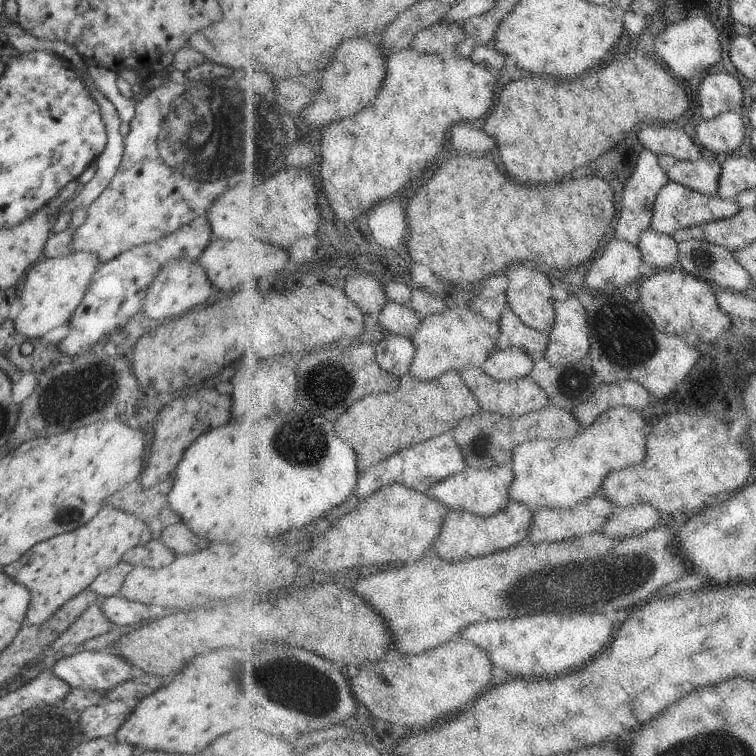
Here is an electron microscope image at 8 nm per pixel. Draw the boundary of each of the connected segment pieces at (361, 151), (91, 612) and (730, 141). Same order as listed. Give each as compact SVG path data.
M410 46L391 55L388 66L384 88L374 106L350 119L336 121L324 130L323 190L336 214L344 220L354 220L370 208L378 208L380 203L394 198L444 150L448 130L460 123L484 122L497 103L500 70L493 71L486 65L475 63L473 58L458 55L457 51L450 54L428 54Z
M100 602L90 605L51 645L58 651L64 646L80 646L82 642L115 628L103 615Z
M725 112L714 119L702 120L696 126L696 134L701 146L717 153L732 153L744 142L744 122L738 114Z

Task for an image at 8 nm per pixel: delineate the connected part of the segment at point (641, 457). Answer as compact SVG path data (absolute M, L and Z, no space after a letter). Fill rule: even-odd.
M634 407L607 410L575 439L536 439L521 444L514 454L512 467L516 478L511 498L531 508L571 509L591 499L606 484L607 478L620 469L643 463L647 458L646 420Z

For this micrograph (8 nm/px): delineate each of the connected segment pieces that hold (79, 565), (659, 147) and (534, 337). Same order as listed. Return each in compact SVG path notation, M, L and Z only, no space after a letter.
M104 506L100 514L96 514L94 520L90 520L82 528L30 548L18 562L4 570L9 577L32 592L26 621L35 625L46 622L71 598L88 589L101 572L116 566L126 550L138 546L138 536L142 542L146 530L148 525L140 517L116 510L112 506Z
M662 124L643 126L640 130L642 142L660 155L676 155L687 161L702 157L698 145L690 139L686 130L674 130Z
M512 306L506 309L501 323L503 324L503 335L498 350L522 347L537 363L546 358L551 346L551 333L537 330L526 324Z

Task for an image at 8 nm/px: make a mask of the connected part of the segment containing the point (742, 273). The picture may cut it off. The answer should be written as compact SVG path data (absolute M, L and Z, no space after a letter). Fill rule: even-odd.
M687 240L680 244L679 267L700 280L713 283L718 289L750 293L753 288L751 273L737 261L728 249L708 241Z

